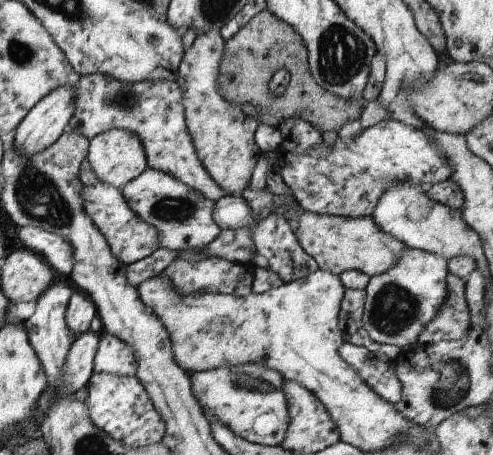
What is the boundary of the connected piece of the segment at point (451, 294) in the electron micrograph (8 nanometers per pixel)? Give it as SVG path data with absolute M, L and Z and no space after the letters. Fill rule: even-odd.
M449 274L446 282L447 297L438 314L425 324L418 338L422 346L461 339L471 326L465 301L465 279Z

